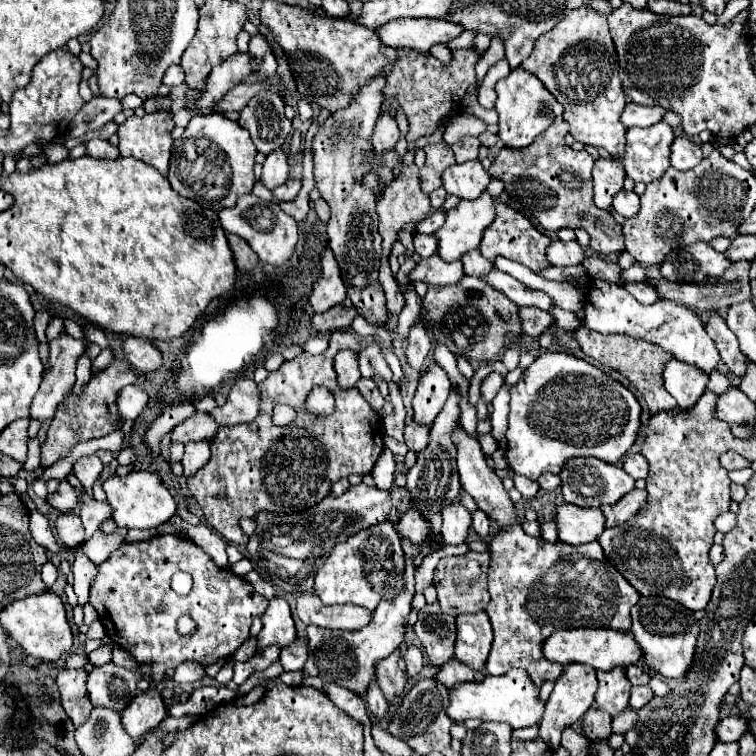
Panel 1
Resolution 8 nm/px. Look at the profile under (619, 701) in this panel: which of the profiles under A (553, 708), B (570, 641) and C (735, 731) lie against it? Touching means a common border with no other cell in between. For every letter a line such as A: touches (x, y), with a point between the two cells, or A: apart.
A: touches (596, 688)
B: touches (611, 669)
C: apart

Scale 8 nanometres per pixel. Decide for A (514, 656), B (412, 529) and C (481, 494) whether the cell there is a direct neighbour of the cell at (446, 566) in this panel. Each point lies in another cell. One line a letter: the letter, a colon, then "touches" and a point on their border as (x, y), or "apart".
A: touches (488, 589)
B: apart
C: apart

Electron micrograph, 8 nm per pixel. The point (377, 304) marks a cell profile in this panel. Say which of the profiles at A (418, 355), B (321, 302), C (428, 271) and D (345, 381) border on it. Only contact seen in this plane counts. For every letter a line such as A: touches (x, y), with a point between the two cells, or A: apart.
A: apart
B: touches (339, 270)
C: apart
D: apart

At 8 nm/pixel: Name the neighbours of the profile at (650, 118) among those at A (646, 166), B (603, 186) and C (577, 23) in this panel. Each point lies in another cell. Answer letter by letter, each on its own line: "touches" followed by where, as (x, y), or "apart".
A: touches (645, 127)
B: apart
C: touches (620, 116)

